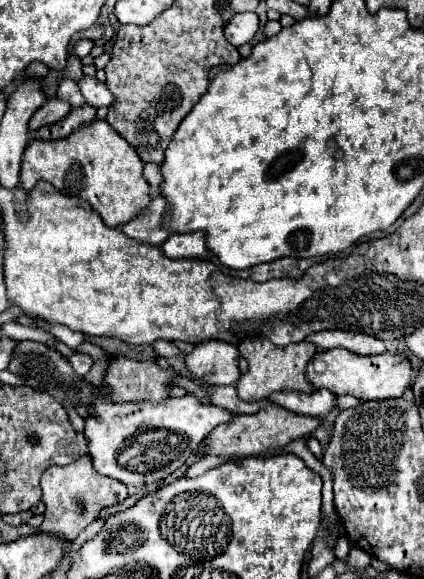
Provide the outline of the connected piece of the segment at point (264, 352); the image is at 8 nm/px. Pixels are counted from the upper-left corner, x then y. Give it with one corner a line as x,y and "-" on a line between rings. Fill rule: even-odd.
256,340
256,342
238,344
238,350
248,360
248,372
242,374
236,384
236,392
240,400
256,402
268,398
274,392
298,390
308,394
314,390
304,376
308,360
316,354
316,346
312,346
310,342
296,342
296,344
288,344
286,348
276,348
270,344
270,340

